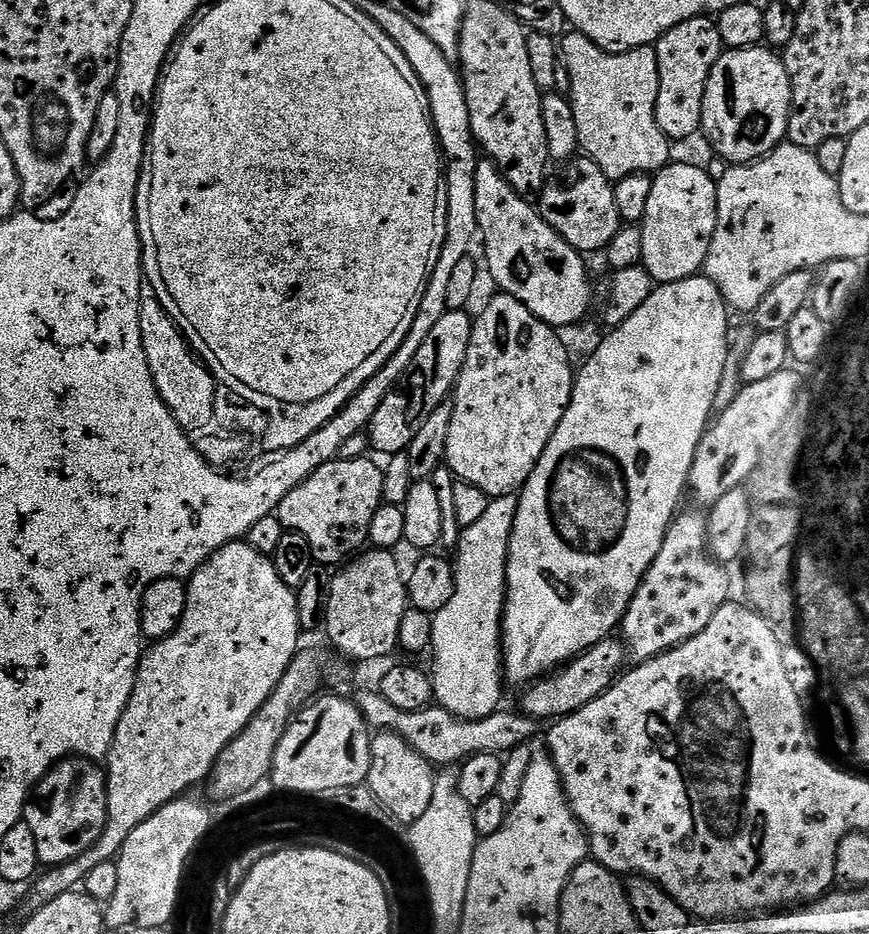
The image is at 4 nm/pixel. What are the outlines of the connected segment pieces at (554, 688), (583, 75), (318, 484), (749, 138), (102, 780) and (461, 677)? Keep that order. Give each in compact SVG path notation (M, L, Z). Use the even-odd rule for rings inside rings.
M616 638L603 640L592 648L587 648L581 656L568 661L555 674L537 678L523 689L524 697L520 700L521 706L519 705L523 715L531 716L537 722L543 720L552 722L559 717L569 716L582 710L582 706L586 706L591 700L602 695L621 675L625 667L624 656L626 660L625 645Z
M575 30L569 31L558 47L569 71L570 99L583 155L593 160L613 182L627 176L655 174L665 168L673 159L673 145L656 121L658 58L655 47L607 52Z
M337 458L326 462L282 498L278 509L280 521L287 531L302 534L310 542L312 559L317 565L339 565L365 547L374 510L380 508L384 499L383 477L383 467L376 465L372 458Z
M771 47L721 52L702 98L700 126L712 148L729 165L753 164L785 143L792 113L792 87L783 59ZM776 55L776 56L775 56Z
M69 756L59 760L36 785L28 805L24 808L22 820L30 826L34 842L38 842L38 858L41 865L69 864L74 858L90 850L94 842L100 840L108 821L108 777L105 769L97 761L85 760L83 756Z
M515 495L497 496L489 499L486 511L474 526L463 529L459 544L454 549L456 585L454 594L442 610L432 616L432 695L435 703L459 720L481 720L501 707L500 684L502 685L502 633L504 631L504 601L508 598L506 566L508 543L518 510Z

